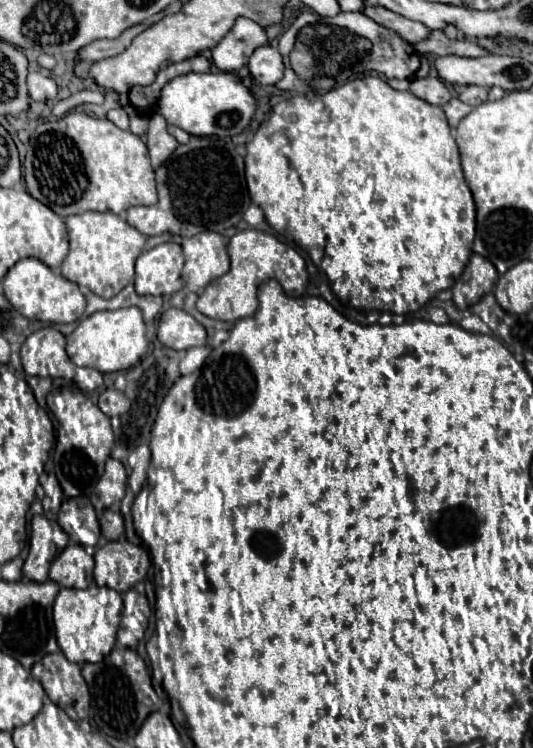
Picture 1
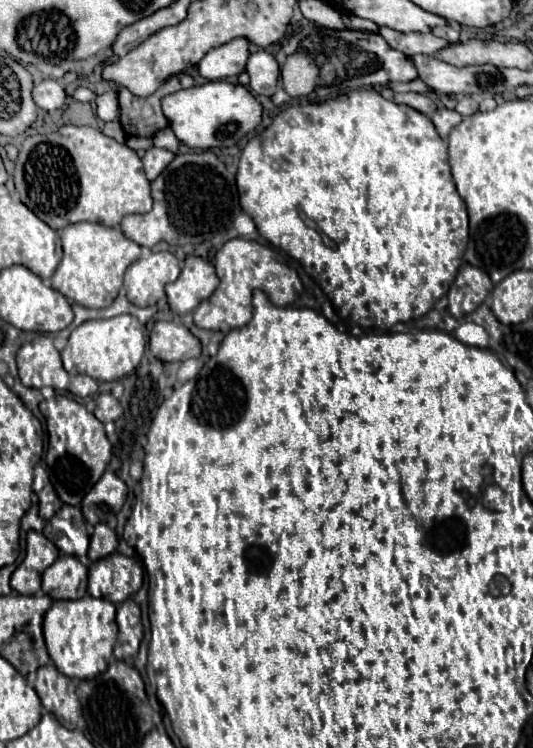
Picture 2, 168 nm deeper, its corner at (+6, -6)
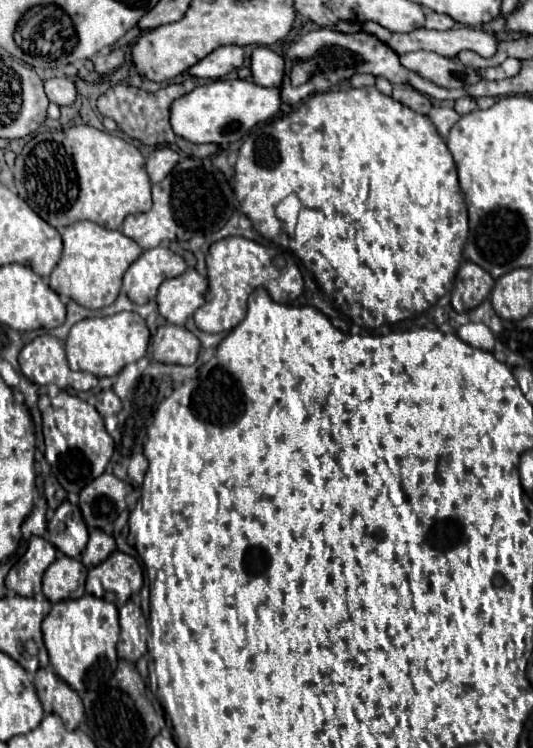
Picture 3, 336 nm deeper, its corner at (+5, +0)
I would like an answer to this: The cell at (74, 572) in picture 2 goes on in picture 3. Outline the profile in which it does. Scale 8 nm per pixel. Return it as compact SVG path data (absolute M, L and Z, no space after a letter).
M59 557L43 575L43 593L51 603L79 599L85 593L87 567L73 557Z

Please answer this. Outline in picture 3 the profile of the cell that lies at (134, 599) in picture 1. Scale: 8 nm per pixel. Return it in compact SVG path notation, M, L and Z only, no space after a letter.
M127 601L119 609L119 623L121 623L121 637L117 643L117 655L127 661L137 661L147 651L145 633L148 622L140 607L133 601Z

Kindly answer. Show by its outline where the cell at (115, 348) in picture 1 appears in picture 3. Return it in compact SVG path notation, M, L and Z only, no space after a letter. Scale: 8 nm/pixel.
M123 311L111 317L89 317L75 323L65 341L65 351L73 371L89 371L97 377L113 377L125 365L141 359L147 353L147 345L149 329L145 319L133 311Z

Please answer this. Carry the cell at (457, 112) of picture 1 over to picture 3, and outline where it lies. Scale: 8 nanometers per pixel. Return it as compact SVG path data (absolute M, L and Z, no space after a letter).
M433 107L429 111L429 119L433 121L433 125L437 127L441 137L449 135L449 129L459 121L459 113L451 107Z

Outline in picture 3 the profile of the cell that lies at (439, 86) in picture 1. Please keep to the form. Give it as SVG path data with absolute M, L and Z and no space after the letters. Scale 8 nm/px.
M393 85L393 99L397 99L399 103L411 107L413 111L417 113L423 113L427 115L431 111L431 99L419 91L415 91L413 87L409 85Z

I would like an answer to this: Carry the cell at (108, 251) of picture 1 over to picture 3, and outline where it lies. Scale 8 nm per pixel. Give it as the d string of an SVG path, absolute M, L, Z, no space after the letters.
M77 221L61 228L59 233L63 241L63 257L51 273L53 291L67 295L89 309L111 305L121 291L123 273L143 253L143 249L121 231L101 227L93 221Z

